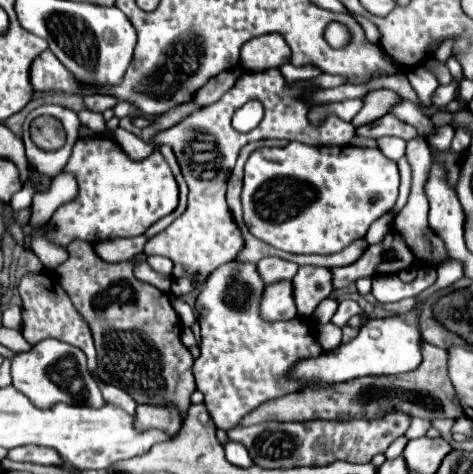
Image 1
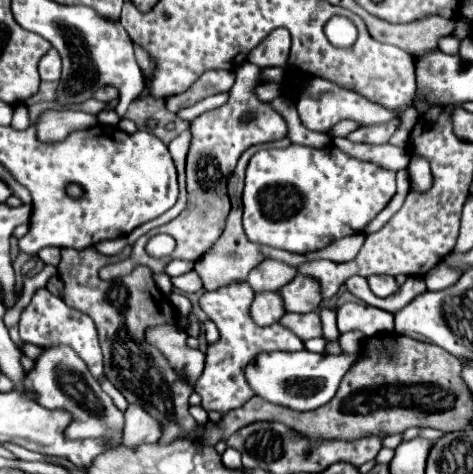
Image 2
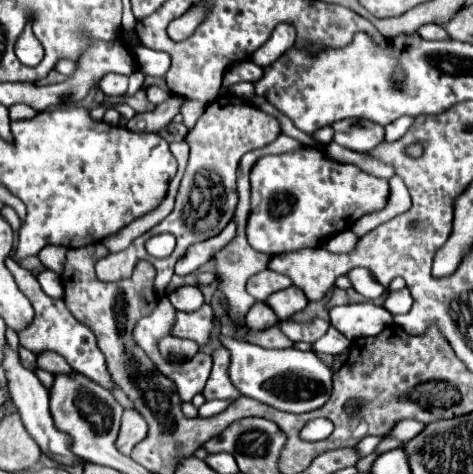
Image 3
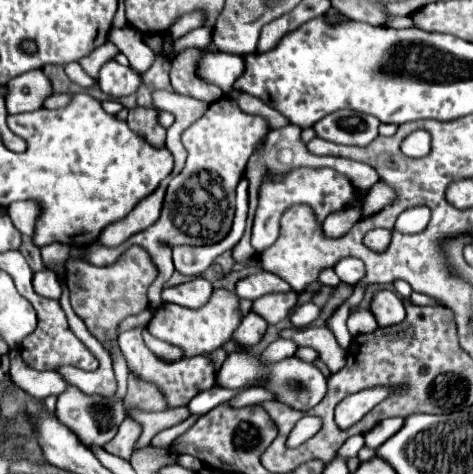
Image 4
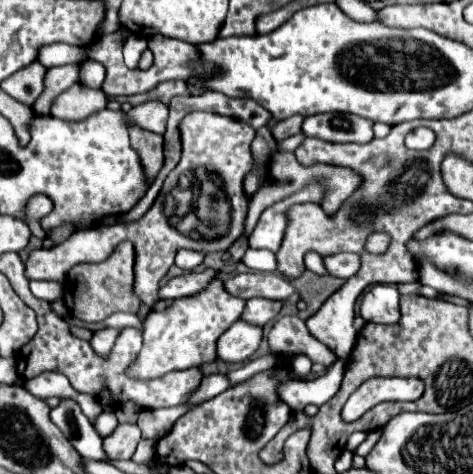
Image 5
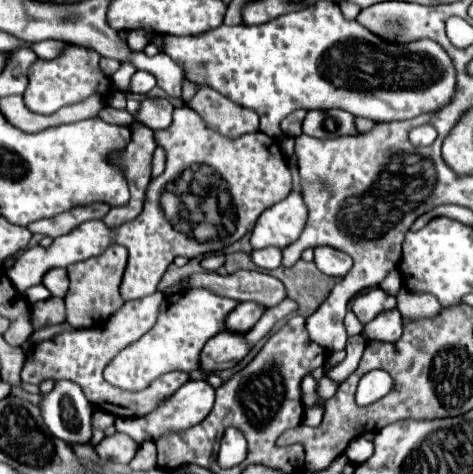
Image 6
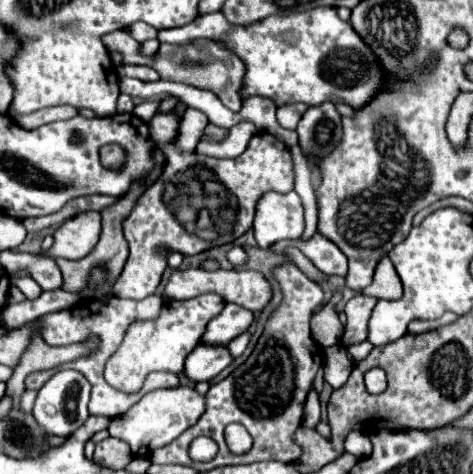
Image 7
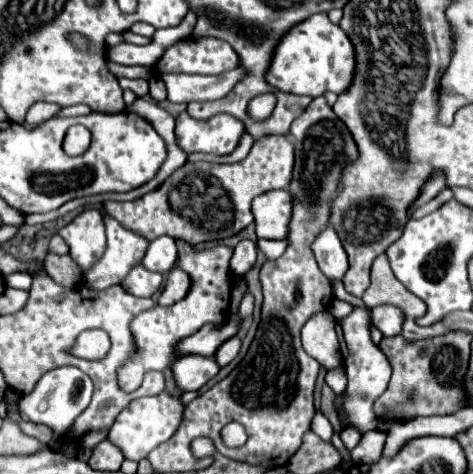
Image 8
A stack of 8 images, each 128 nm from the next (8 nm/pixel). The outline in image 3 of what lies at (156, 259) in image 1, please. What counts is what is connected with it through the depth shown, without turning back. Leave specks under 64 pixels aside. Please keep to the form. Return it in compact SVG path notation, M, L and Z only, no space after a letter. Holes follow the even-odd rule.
M232 220L216 238L192 244L186 254L176 262L176 274L186 276L190 272L196 272L200 266L204 266L220 248L224 248L232 238L236 236L236 222Z

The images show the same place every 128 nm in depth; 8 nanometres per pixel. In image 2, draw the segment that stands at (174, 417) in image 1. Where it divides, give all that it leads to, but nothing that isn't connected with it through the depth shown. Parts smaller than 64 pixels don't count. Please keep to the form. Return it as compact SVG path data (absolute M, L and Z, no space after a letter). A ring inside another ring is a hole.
M130 404L124 412L126 424L124 424L124 446L126 448L138 448L142 444L152 444L160 438L160 424L148 416L140 406Z

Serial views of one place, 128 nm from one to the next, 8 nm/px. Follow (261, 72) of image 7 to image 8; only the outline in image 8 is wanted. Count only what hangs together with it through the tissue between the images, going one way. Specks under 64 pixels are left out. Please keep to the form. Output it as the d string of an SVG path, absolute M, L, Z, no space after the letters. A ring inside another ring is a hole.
M318 14L318 16L310 16L308 20L304 20L304 24L298 24L298 28L294 28L292 32L288 32L288 36L284 36L284 40L280 42L280 48L276 48L272 68L268 70L268 82L272 86L280 88L282 92L308 94L308 96L316 98L316 96L324 94L326 90L336 92L336 94L344 92L350 86L352 72L354 72L354 48L352 48L352 42L340 30L338 24L332 24L328 20L326 14Z

